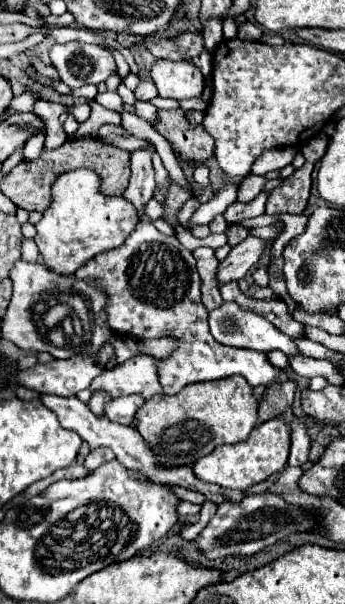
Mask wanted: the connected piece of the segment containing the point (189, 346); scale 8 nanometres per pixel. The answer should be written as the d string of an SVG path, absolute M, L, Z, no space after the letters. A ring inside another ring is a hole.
M148 218L140 220L140 226L126 238L124 246L90 258L76 270L76 276L96 282L108 292L108 324L116 334L134 340L162 336L180 340L172 356L160 364L164 394L176 394L192 382L220 380L232 374L244 376L250 386L268 386L276 382L280 374L286 374L286 370L274 366L264 352L224 346L212 338L208 330L208 310L200 302L202 280L192 252L186 250L176 236L160 234Z

